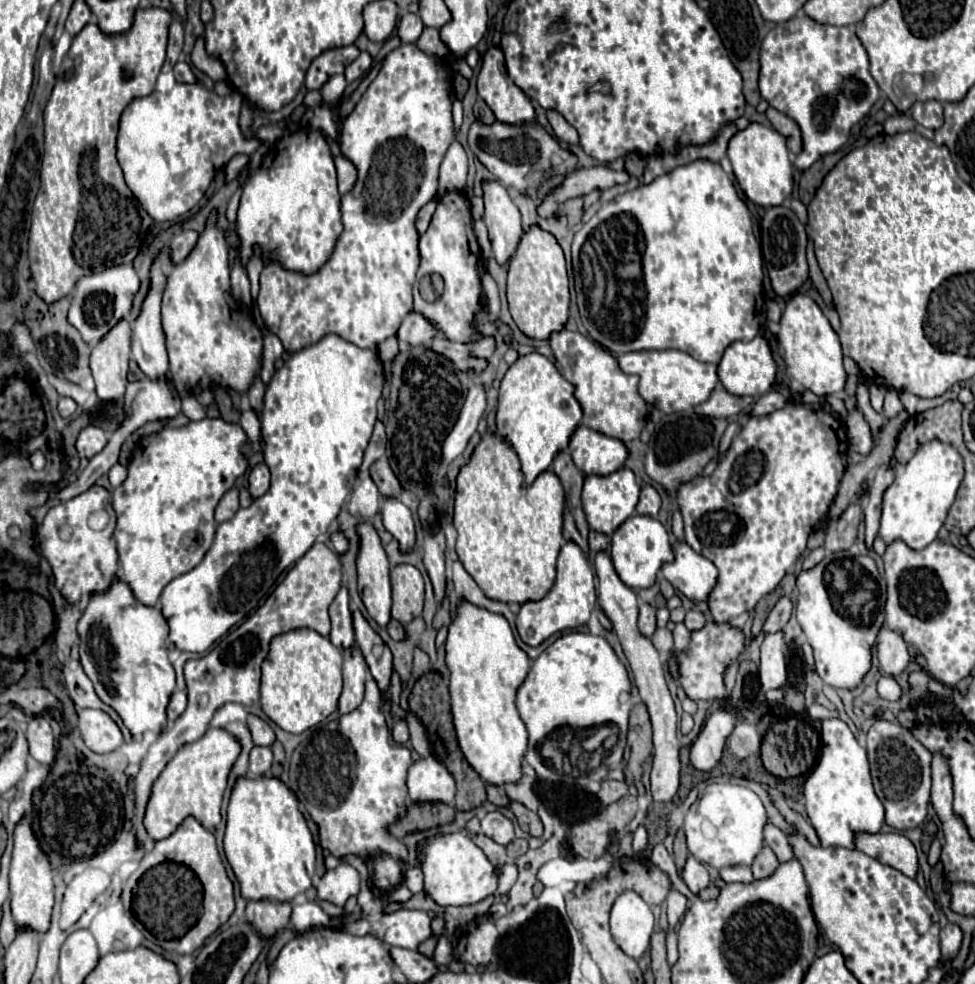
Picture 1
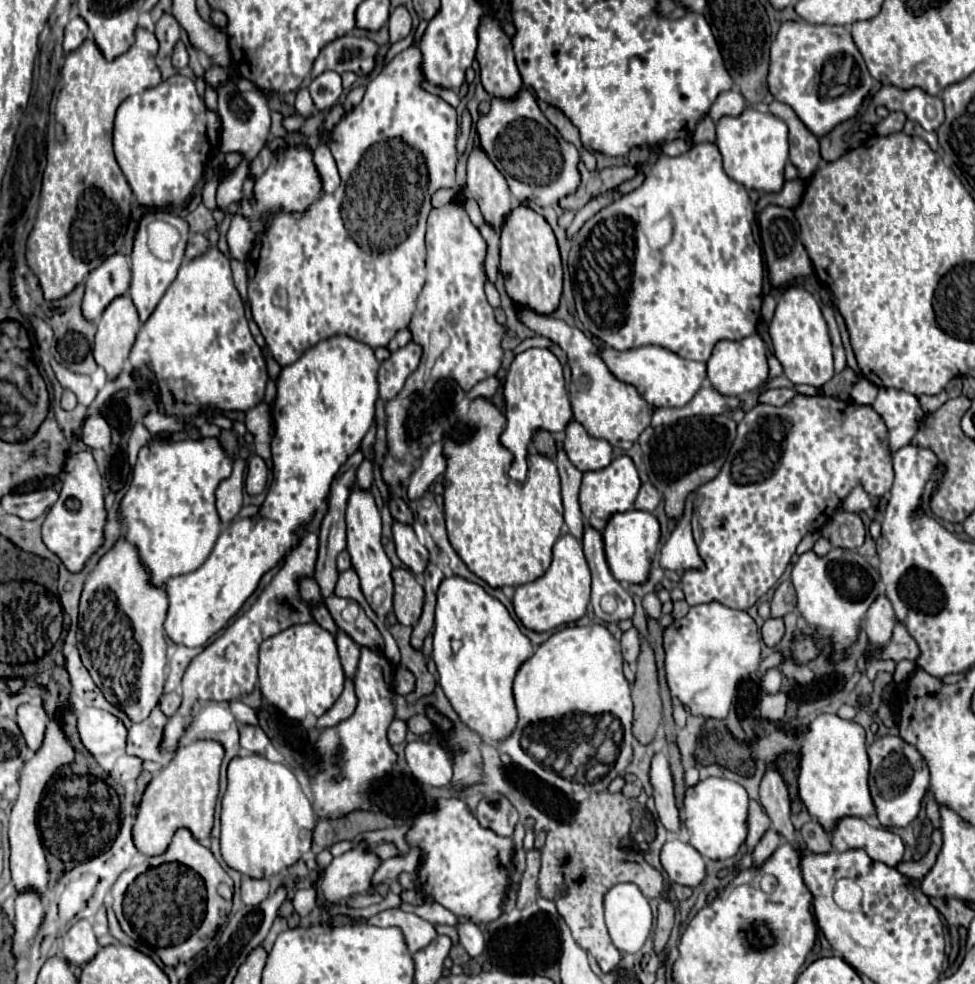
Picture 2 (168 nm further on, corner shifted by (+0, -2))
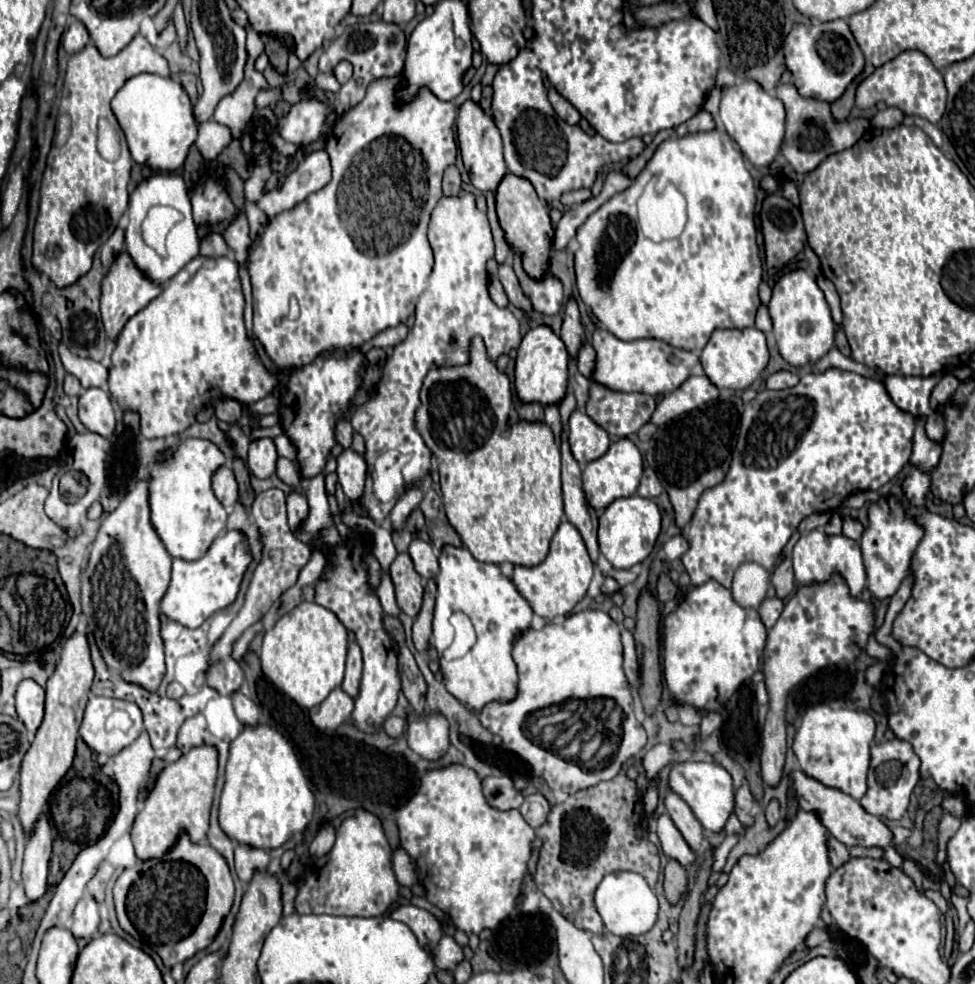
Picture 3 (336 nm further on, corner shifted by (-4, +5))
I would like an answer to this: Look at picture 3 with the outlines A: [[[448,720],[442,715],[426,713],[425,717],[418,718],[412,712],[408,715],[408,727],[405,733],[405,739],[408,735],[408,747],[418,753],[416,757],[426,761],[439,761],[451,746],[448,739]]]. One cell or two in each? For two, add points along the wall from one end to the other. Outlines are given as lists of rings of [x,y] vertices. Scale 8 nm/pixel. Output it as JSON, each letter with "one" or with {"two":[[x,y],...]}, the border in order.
{"A":"one"}

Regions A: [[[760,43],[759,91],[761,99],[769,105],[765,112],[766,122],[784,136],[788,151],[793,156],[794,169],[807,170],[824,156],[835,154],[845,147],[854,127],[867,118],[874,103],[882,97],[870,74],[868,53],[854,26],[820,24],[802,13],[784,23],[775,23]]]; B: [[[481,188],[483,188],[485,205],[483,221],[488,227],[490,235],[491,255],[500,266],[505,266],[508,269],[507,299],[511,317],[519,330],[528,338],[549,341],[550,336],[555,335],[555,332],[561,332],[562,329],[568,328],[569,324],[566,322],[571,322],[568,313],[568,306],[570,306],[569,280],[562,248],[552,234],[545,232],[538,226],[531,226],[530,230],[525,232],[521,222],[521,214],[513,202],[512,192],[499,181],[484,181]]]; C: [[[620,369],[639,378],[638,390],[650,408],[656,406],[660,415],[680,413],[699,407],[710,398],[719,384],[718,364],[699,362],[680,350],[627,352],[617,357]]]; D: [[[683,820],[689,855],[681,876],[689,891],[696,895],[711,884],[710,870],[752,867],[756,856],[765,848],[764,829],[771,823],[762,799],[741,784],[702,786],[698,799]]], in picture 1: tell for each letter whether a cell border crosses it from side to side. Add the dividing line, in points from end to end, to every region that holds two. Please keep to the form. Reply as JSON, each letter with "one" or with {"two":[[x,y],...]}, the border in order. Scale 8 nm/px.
{"A":{"two":[[769,107],[771,106],[781,111],[799,127],[801,147],[793,156]]},"B":{"two":[[525,232],[521,236],[507,267]]},"C":"one","D":{"two":[[689,855],[700,861],[710,869]]}}

